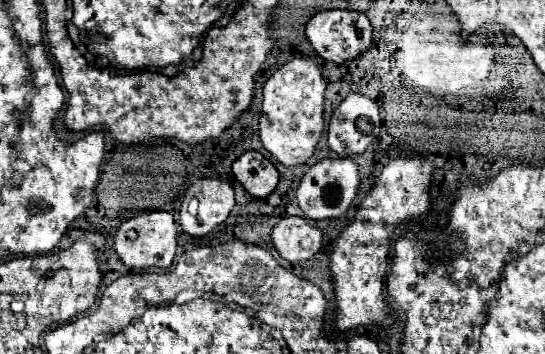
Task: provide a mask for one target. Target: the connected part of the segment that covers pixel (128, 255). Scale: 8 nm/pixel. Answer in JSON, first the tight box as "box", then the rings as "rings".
{"box":[114,210,178,270],"rings":[[[164,210],[140,212],[118,228],[114,236],[114,250],[118,258],[132,270],[170,268],[176,254],[176,236],[178,236],[178,228],[170,212],[164,212]]]}

